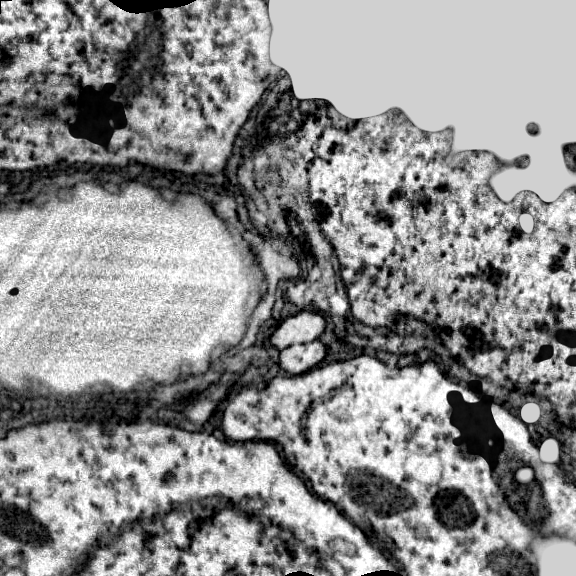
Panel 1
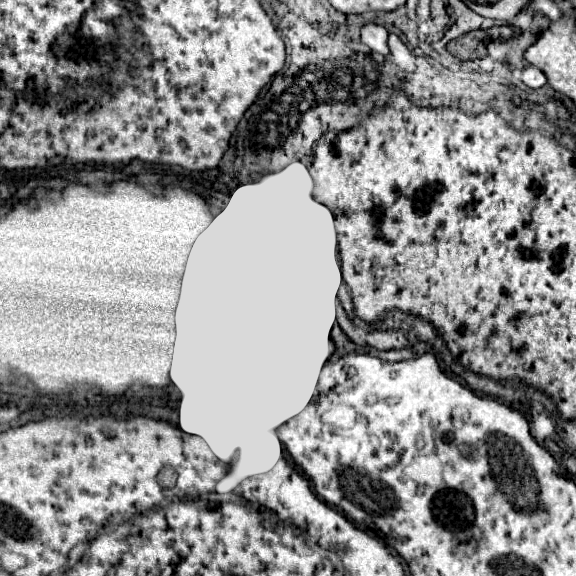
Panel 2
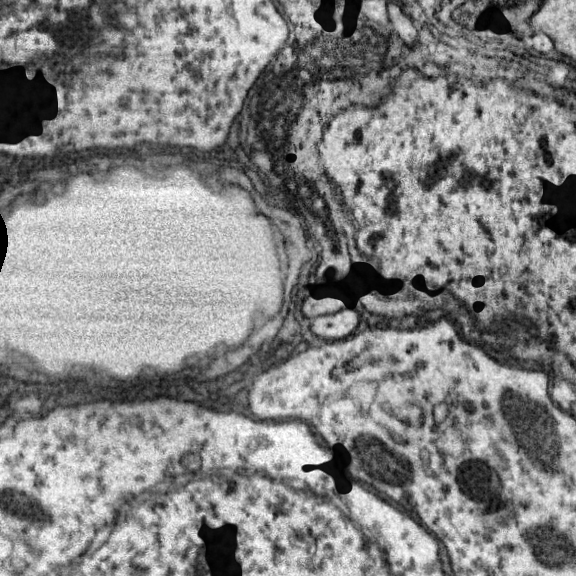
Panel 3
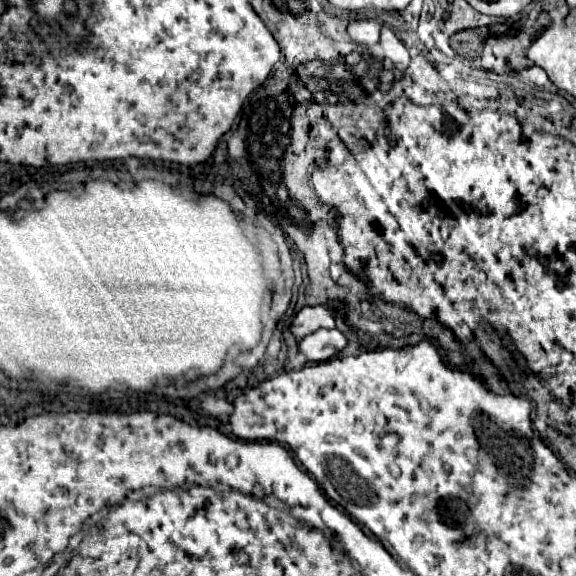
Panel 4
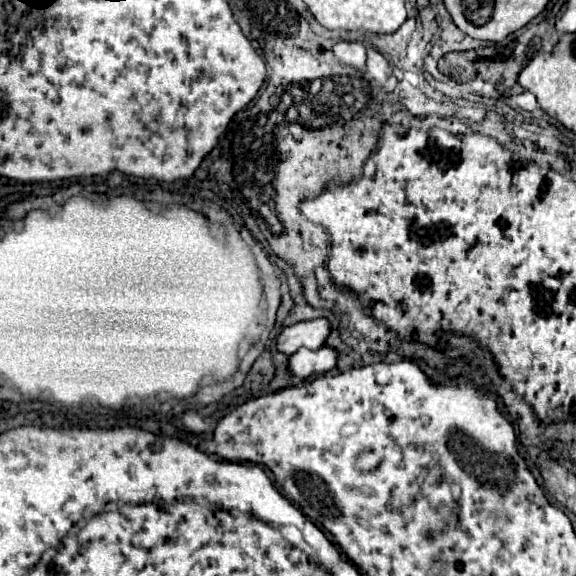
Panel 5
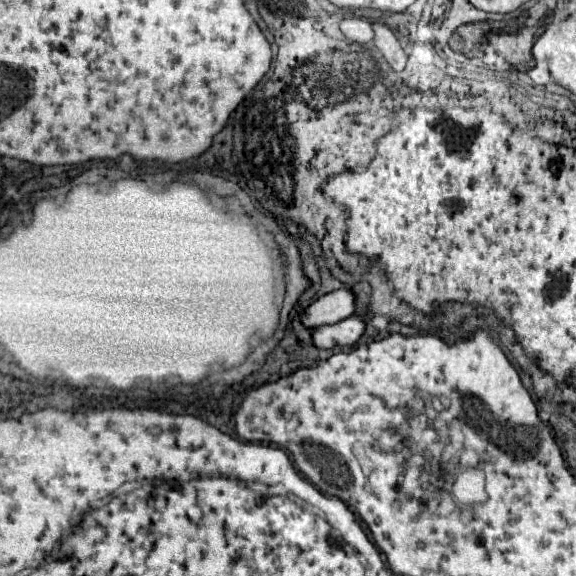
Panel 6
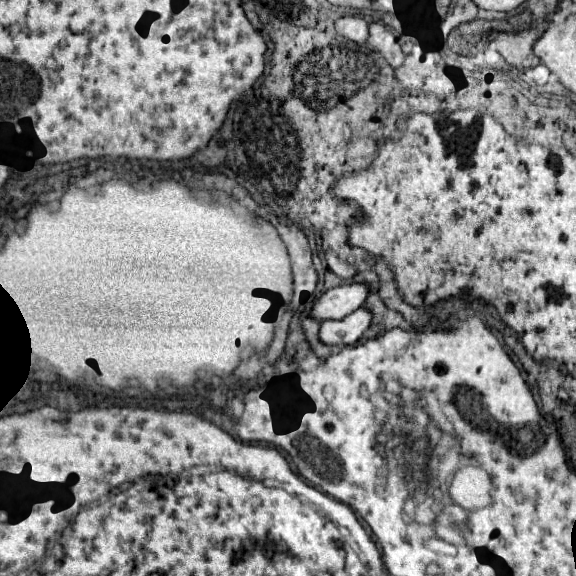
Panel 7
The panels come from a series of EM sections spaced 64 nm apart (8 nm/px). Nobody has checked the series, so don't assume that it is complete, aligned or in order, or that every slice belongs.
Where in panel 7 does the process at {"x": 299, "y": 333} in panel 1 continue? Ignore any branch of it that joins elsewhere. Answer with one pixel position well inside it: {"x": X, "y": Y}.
{"x": 338, "y": 301}

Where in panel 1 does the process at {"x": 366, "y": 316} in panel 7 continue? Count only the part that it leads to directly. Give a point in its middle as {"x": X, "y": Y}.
{"x": 300, "y": 358}

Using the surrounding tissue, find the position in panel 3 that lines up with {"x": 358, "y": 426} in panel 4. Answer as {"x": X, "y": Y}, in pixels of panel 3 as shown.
{"x": 380, "y": 400}

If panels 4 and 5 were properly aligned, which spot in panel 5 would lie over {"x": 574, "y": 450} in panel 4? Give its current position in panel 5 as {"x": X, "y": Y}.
{"x": 554, "y": 477}

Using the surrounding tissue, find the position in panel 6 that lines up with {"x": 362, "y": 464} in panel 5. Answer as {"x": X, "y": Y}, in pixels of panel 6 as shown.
{"x": 382, "y": 441}

